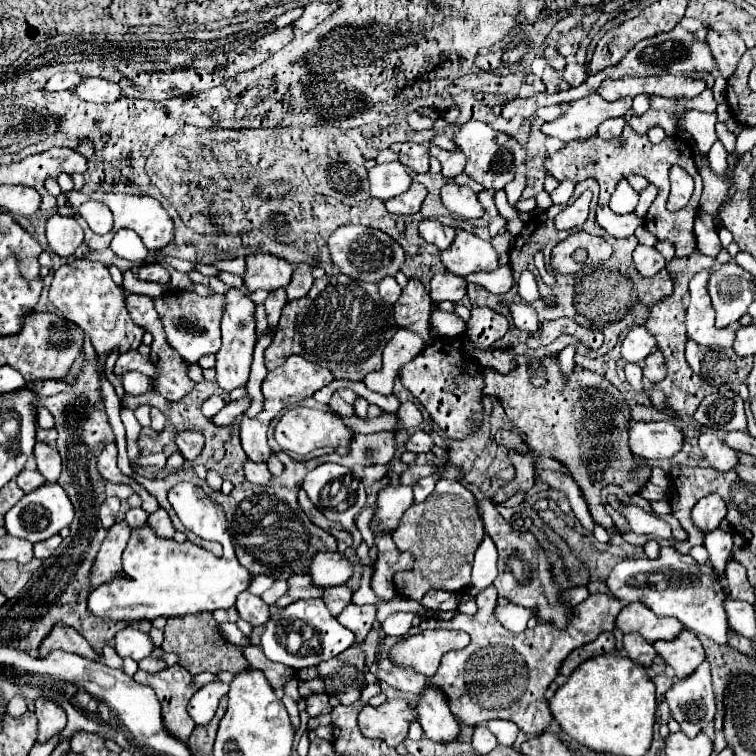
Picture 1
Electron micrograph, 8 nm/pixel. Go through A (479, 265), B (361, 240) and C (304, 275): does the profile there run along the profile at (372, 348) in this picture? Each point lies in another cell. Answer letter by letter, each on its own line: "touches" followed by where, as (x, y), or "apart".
A: apart
B: touches (357, 279)
C: touches (303, 295)

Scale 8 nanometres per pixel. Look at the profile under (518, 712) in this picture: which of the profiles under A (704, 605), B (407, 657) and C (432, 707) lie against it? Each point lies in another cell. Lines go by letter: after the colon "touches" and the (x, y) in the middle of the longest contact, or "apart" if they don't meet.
A: touches (619, 599)
B: touches (439, 661)
C: touches (446, 700)

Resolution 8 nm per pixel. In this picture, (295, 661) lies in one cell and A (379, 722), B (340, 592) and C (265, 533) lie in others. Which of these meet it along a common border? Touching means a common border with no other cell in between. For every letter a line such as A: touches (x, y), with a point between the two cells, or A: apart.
A: apart
B: touches (327, 608)
C: apart

